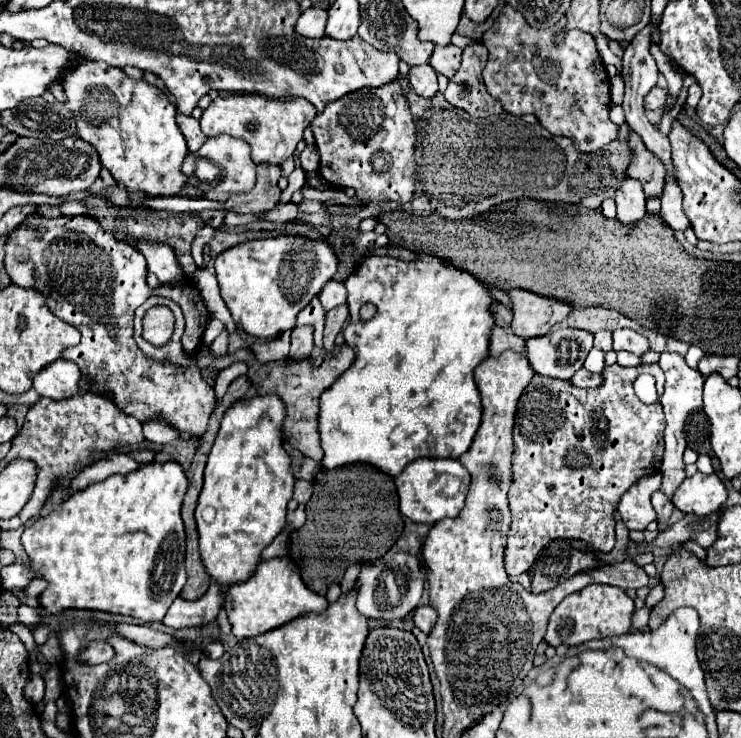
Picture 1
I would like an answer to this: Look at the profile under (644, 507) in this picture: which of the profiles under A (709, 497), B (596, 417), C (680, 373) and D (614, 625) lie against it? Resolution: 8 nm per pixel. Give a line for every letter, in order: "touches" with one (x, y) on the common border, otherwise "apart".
A: apart
B: touches (629, 488)
C: touches (660, 481)
D: apart

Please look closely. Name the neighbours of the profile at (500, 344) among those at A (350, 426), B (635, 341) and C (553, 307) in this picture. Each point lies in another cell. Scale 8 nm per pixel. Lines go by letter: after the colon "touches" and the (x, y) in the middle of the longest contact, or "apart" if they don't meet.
A: touches (489, 341)
B: apart
C: touches (517, 335)

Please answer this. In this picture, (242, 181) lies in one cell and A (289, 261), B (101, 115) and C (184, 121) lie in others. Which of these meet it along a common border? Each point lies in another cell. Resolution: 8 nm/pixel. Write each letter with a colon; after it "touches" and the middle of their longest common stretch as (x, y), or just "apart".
A: apart
B: touches (181, 168)
C: touches (199, 148)

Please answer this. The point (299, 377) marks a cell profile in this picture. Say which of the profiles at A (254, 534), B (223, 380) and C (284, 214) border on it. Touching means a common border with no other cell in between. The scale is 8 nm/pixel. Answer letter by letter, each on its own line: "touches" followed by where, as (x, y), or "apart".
A: touches (283, 403)
B: touches (236, 361)
C: apart

